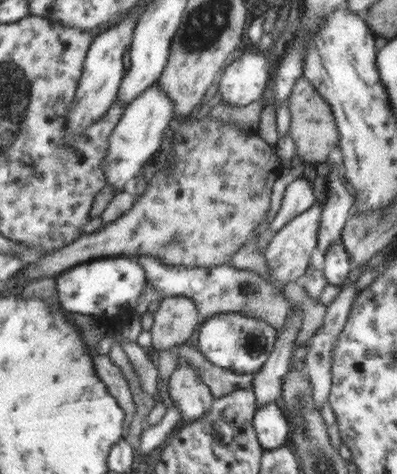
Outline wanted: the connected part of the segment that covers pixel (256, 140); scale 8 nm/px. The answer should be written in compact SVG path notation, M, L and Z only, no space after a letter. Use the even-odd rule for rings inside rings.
M189 116L189 118L183 120L177 127L177 130L173 131L175 164L169 164L171 172L169 170L160 170L156 173L156 176L151 178L151 183L147 185L145 192L135 202L135 206L127 210L128 212L121 216L115 222L110 223L107 226L103 226L99 231L89 234L81 235L75 242L65 246L62 249L53 251L49 256L45 256L43 260L39 262L33 262L33 264L27 264L24 268L18 272L17 280L19 280L22 286L25 286L31 282L37 280L37 278L49 278L60 275L63 271L69 270L80 263L87 263L93 259L107 258L110 256L124 256L127 253L132 255L155 255L159 257L163 263L173 266L183 267L217 267L219 265L230 264L233 255L243 249L247 244L251 244L255 240L255 232L257 228L261 226L269 217L269 210L271 210L271 192L273 192L273 184L275 180L281 176L281 162L279 162L279 156L277 156L277 146L269 146L269 142L265 142L265 138L261 138L257 132L251 134L251 132L243 132L241 128L235 128L233 125L223 124L223 122L213 120L211 116L204 116L204 118L195 118L195 116Z

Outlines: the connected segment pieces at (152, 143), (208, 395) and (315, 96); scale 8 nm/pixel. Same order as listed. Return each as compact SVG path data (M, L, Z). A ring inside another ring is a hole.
M158 82L127 106L124 117L119 125L113 129L108 147L108 157L105 158L105 172L107 172L107 184L115 188L115 194L124 192L125 184L129 184L143 166L151 160L153 154L159 152L165 132L171 126L174 118L174 102L162 92Z
M189 364L177 367L169 378L170 398L186 425L195 423L212 409L215 396Z
M306 77L296 83L294 92L288 100L288 109L292 121L289 133L295 143L297 155L303 161L313 164L327 162L331 150L339 147L341 134L332 107Z

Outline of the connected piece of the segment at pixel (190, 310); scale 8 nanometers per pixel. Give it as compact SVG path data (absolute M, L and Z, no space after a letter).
M179 296L165 297L155 307L155 324L152 325L153 350L159 351L194 341L202 320L195 299Z

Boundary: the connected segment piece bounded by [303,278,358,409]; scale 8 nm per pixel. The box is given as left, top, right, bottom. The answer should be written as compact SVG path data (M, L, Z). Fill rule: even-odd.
M353 278L341 288L342 290L338 293L337 297L327 306L324 322L311 338L310 348L303 361L309 380L311 380L311 384L313 384L313 398L315 398L317 409L320 409L323 402L330 400L332 391L332 360L334 355L333 344L335 344L335 340L338 339L341 331L343 331L347 324L349 315L353 310L353 301L356 300L358 292Z

